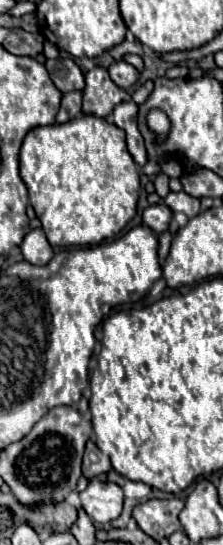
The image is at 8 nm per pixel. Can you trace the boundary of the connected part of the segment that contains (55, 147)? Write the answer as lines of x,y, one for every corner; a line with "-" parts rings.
81,115
61,125
55,123
49,127
31,129
21,145
19,175
29,189
29,201
51,245
97,245
119,235
135,215
141,185
137,163
127,151
125,131
101,117

